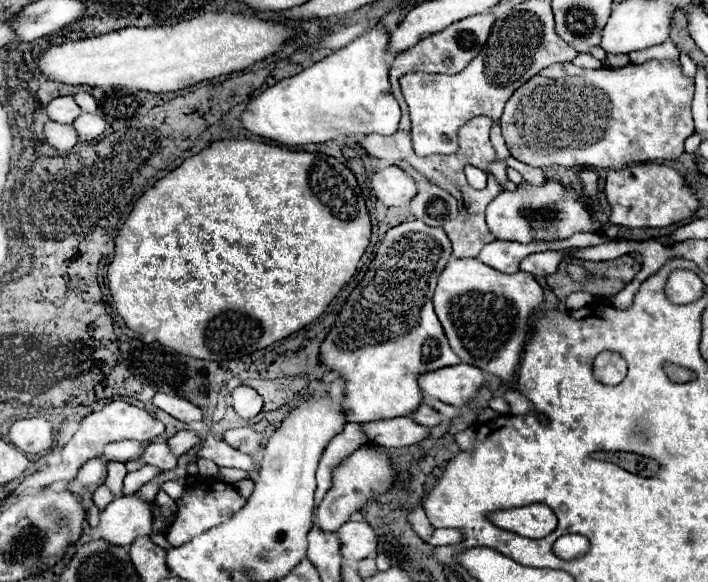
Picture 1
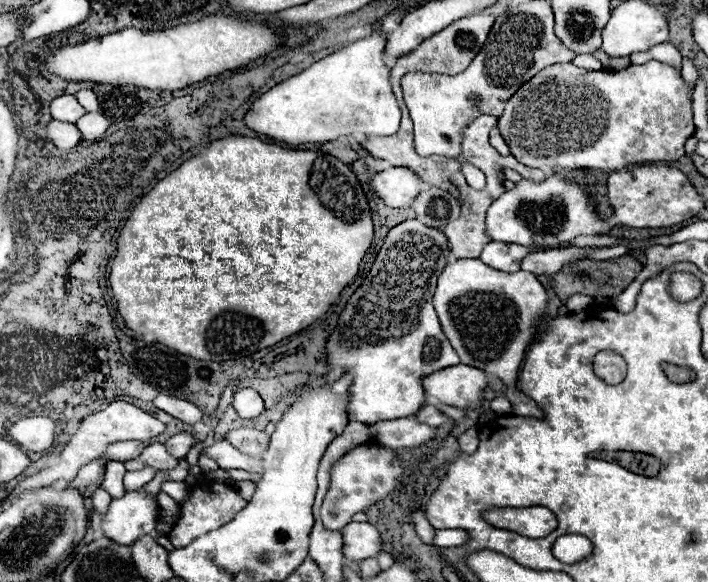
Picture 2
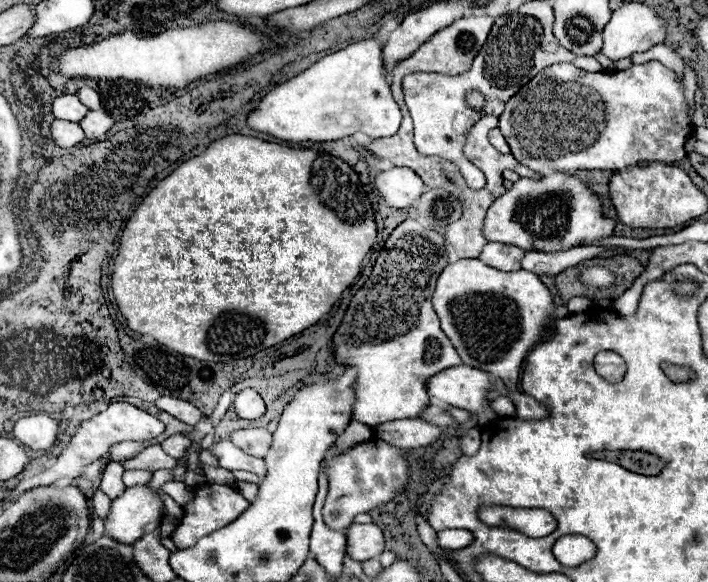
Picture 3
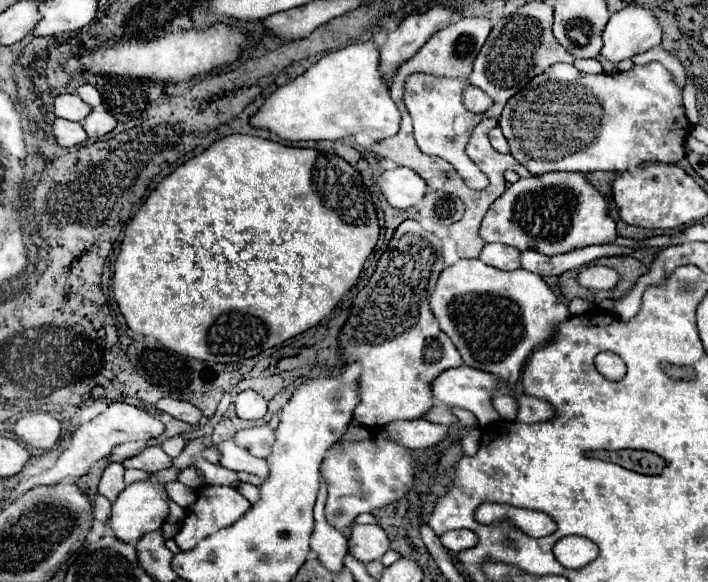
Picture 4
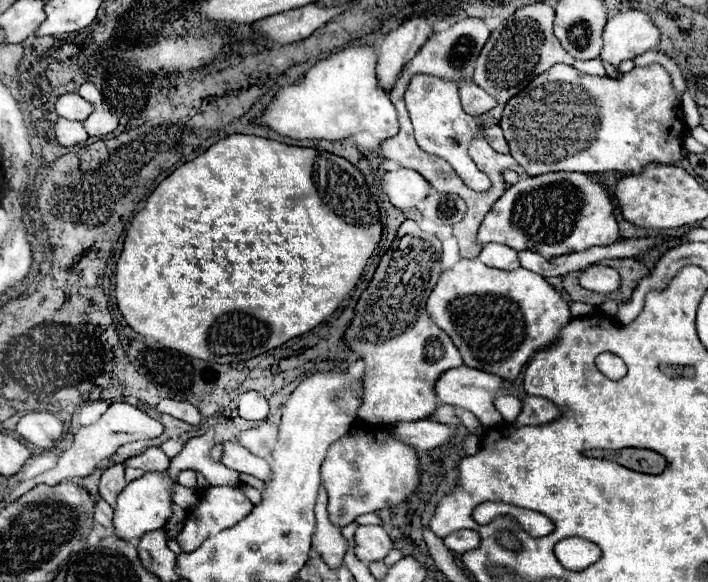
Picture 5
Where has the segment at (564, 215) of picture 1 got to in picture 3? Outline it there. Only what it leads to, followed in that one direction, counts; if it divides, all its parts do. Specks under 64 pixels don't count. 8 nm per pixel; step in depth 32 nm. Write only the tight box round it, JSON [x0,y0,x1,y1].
[482,172,614,252]

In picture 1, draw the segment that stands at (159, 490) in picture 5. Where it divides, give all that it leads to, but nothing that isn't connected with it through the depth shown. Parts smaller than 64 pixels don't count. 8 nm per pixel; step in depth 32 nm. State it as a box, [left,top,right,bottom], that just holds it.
[98,494,154,546]

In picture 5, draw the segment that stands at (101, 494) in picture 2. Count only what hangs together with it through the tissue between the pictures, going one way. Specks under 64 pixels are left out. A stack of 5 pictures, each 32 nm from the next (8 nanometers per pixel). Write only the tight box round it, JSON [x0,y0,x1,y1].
[94,498,114,532]

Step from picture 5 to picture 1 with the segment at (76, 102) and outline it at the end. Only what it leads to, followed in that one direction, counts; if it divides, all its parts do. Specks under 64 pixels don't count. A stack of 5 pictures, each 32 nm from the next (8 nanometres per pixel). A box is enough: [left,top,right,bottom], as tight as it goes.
[48,96,82,124]

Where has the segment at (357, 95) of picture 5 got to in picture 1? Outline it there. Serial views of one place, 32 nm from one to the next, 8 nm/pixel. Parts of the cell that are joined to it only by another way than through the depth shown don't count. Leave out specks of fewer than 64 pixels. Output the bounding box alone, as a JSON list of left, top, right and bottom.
[242,26,400,146]

